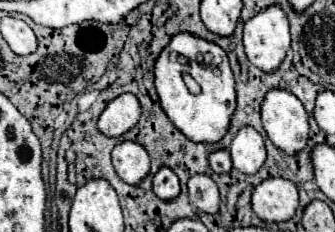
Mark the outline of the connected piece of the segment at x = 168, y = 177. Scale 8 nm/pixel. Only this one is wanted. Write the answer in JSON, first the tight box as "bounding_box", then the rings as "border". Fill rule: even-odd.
{"bounding_box":[154,168,180,200],"border":[[[160,168],[154,176],[154,194],[160,200],[174,200],[180,194],[180,182],[178,176],[170,168]]]}

